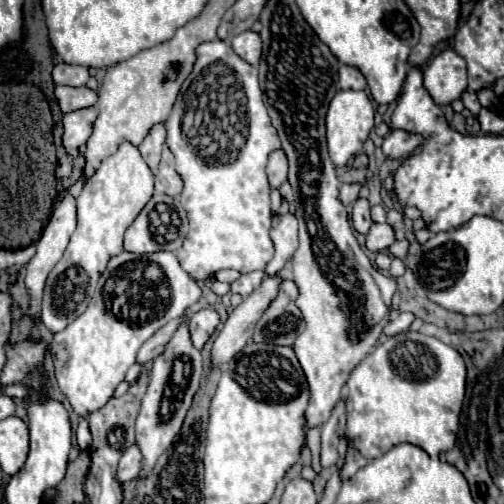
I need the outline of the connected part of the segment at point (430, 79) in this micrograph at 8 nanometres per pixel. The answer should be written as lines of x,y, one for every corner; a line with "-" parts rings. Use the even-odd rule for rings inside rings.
445,48
431,58
423,84
437,104
451,104
467,88
467,64
455,50

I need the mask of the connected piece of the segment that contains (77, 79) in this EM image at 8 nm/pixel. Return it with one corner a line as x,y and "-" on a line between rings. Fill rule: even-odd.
57,62
53,68
53,82
63,86
85,86
89,80
89,72
85,66
71,66
65,62

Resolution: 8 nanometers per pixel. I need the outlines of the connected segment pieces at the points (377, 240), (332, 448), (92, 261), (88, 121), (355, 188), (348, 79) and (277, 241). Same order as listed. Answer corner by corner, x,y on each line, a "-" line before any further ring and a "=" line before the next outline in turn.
373,224
369,234
367,234
367,248
373,252
383,252
395,242
395,232
393,228
385,224
=
339,402
331,418
321,426
321,466
331,468
337,462
337,442
345,426
345,404
=
123,142
119,150
107,156
99,170
95,170
95,174
87,180
83,192
77,196
77,230
73,232
63,258
51,270
45,284
41,320
53,334
83,314
91,302
97,278
105,270
109,258
123,250
125,230
151,200
153,178
155,174
147,162
143,162
139,148
131,146
131,142
=
83,108
63,116
63,146
65,148
81,148
91,136
93,122
97,118
97,108
=
353,182
353,184
341,184
339,200
349,208
349,206
353,206
355,200
359,198
359,190
361,190
361,184
359,184
359,182
=
341,66
339,68
339,84
343,90
367,90
367,78
355,66
=
291,212
273,216
271,240
275,244
275,256
267,264
265,274
281,272
283,266
287,264
287,260
295,254
295,250
299,246
299,240
297,240
297,218

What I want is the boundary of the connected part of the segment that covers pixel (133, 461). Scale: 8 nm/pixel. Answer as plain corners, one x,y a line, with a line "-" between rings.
133,444
131,448
125,450
125,454
119,460
119,468
117,468
117,478
121,484
131,482
139,476
139,468
141,468
141,452
139,448

